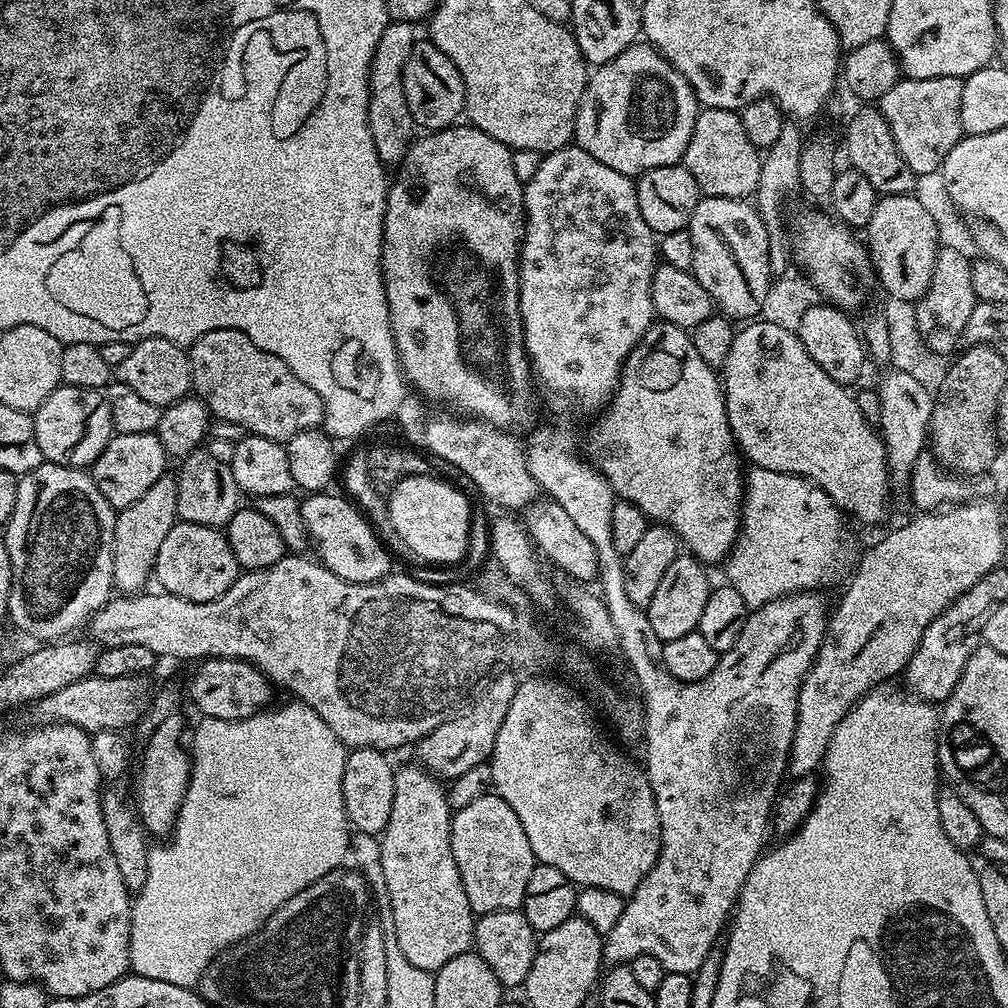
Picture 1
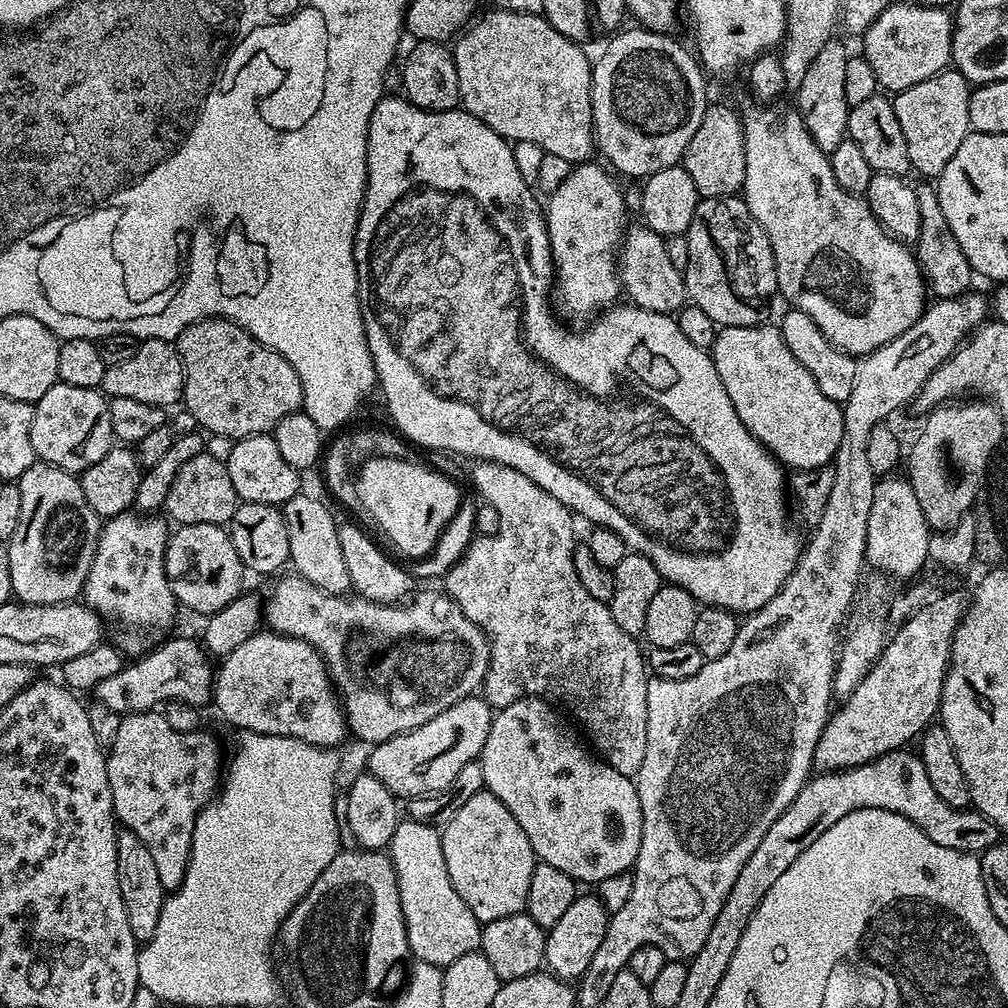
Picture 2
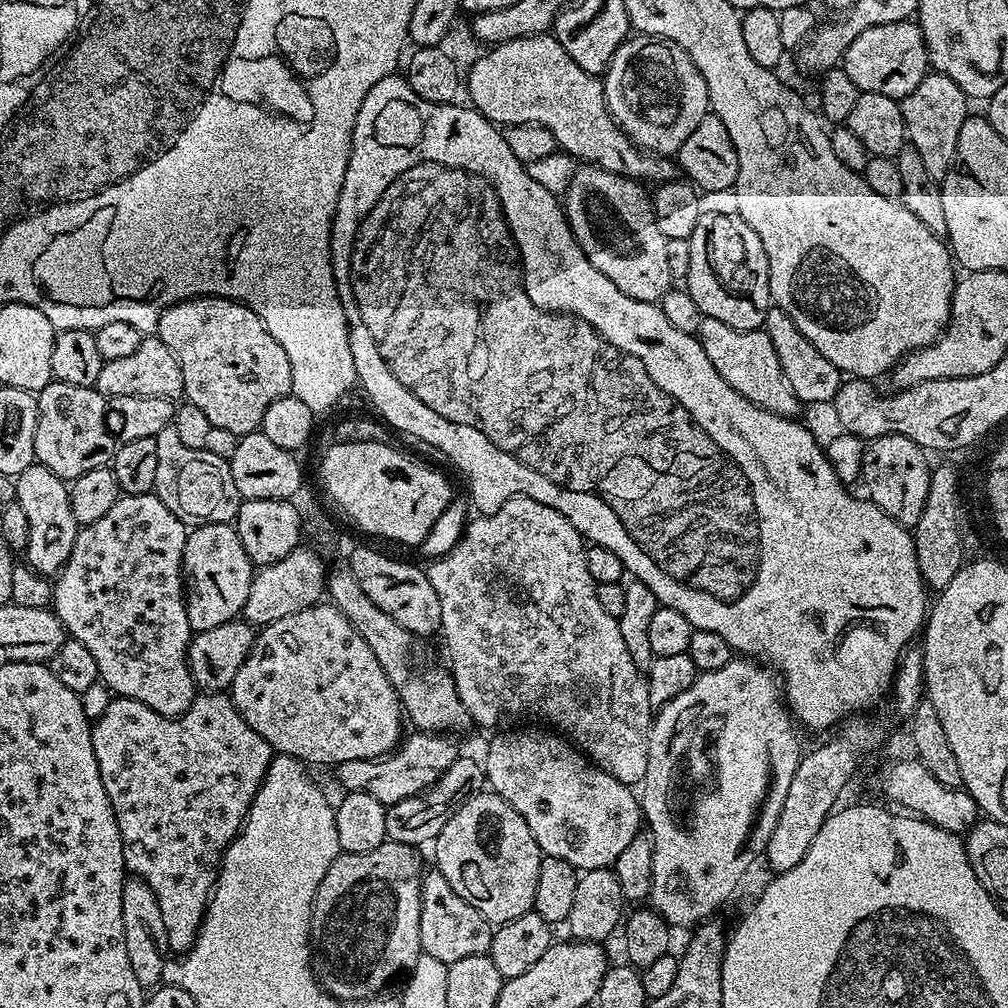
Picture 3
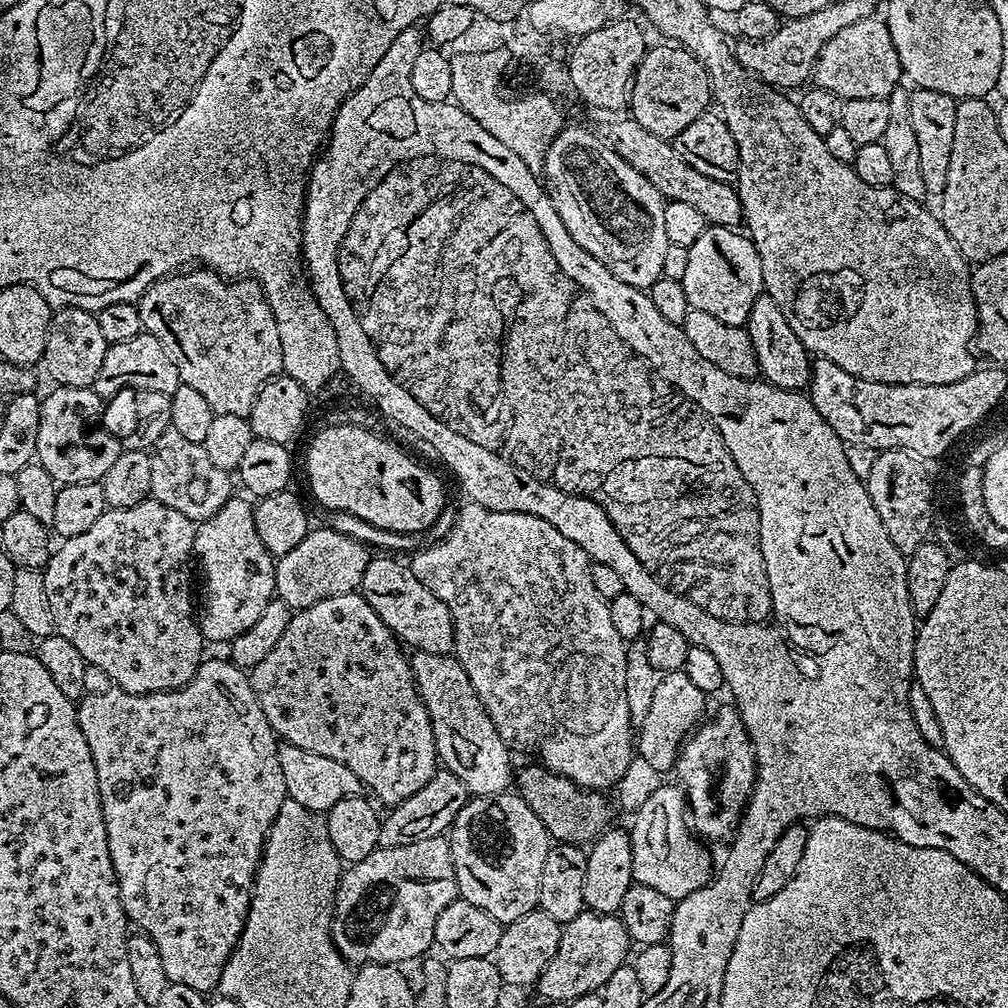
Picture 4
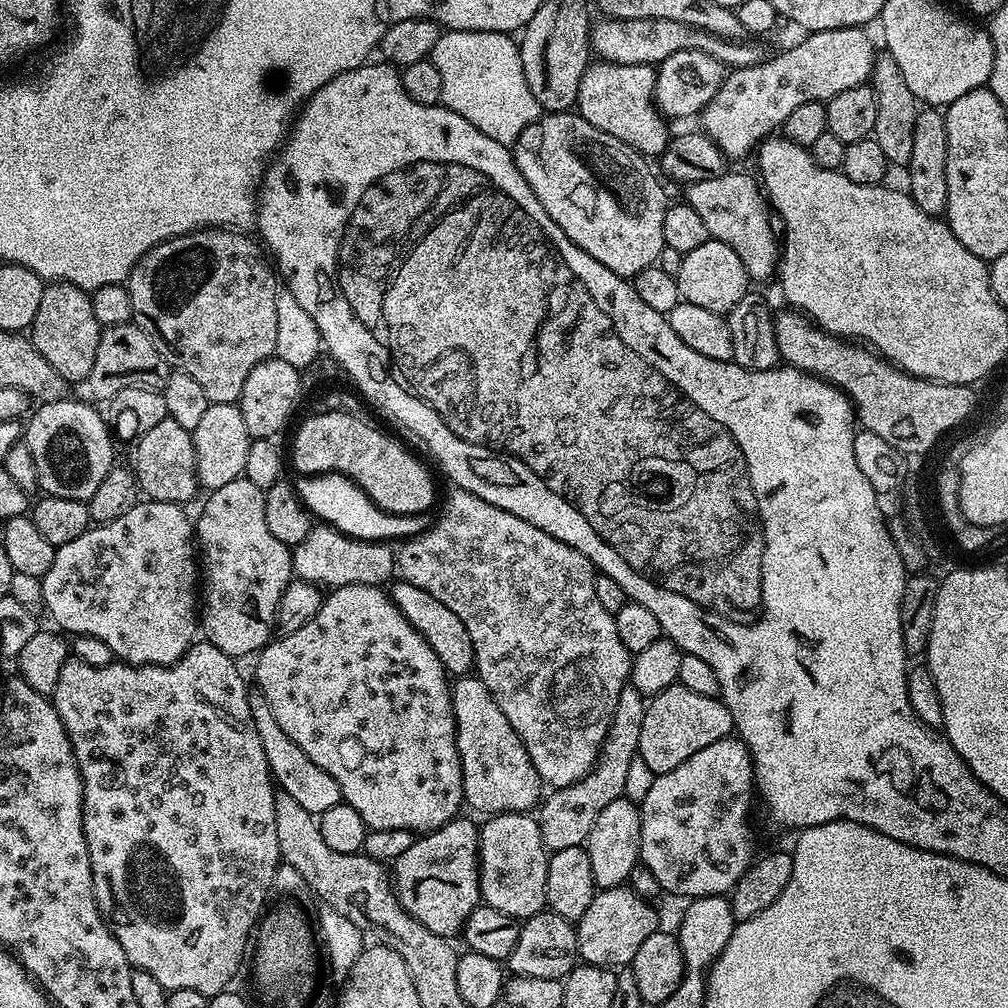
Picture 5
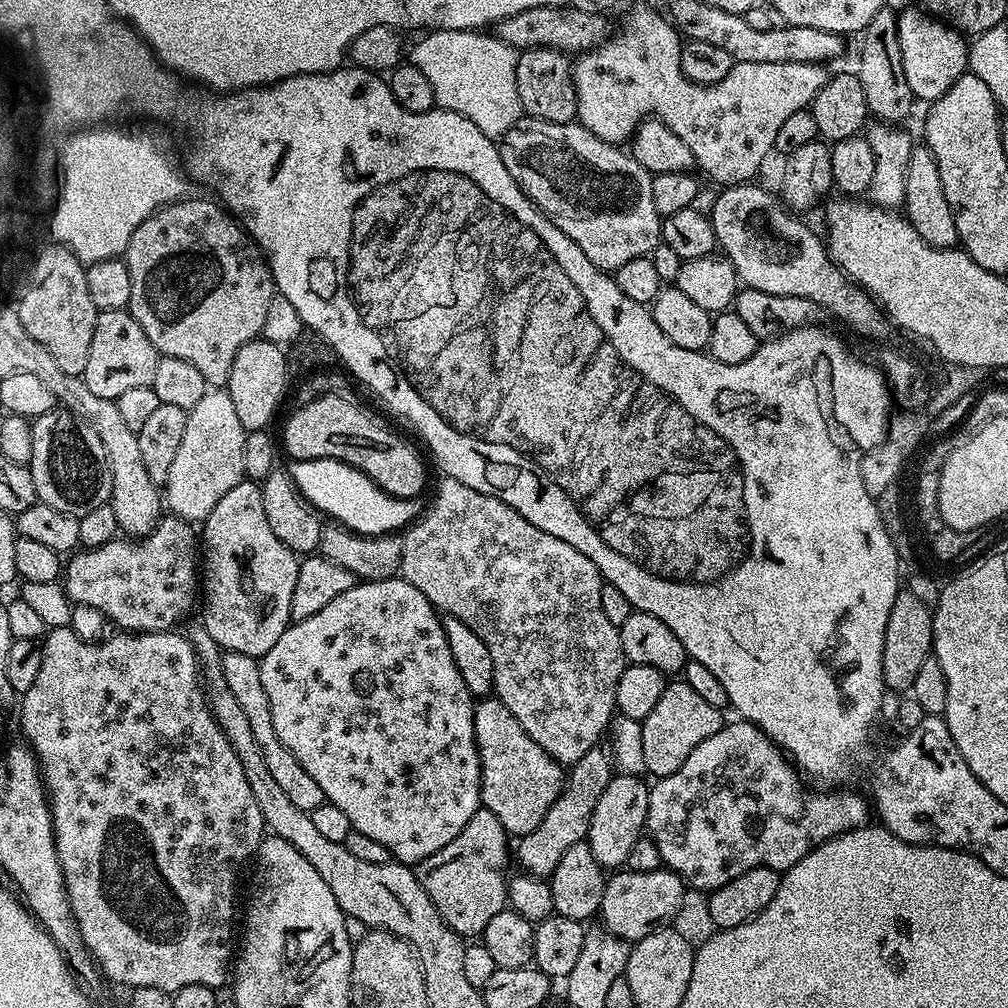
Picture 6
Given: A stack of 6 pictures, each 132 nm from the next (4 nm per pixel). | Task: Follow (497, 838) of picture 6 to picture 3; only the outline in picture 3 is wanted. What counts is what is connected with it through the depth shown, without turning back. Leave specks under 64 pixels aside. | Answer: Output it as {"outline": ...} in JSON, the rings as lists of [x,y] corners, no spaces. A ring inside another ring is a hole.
{"outline":[[[388,840],[369,852],[344,852],[326,871],[312,903],[312,971],[320,987],[335,1000],[367,1001],[379,996],[395,980],[403,981],[418,962],[420,946],[420,923],[422,922],[422,886],[425,869],[420,868],[420,856],[410,844]]]}

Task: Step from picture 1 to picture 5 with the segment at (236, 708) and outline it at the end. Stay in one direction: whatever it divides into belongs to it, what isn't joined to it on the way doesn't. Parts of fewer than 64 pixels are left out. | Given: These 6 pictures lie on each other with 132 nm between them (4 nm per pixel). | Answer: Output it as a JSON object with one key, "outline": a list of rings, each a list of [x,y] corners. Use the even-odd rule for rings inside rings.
{"outline":[[[351,584],[331,589],[325,595],[322,606],[306,626],[299,630],[285,632],[260,649],[256,660],[255,687],[264,695],[266,702],[274,714],[274,722],[282,726],[282,734],[294,742],[294,746],[302,749],[302,754],[322,766],[334,782],[338,782],[340,799],[343,803],[354,806],[358,814],[362,814],[362,822],[369,830],[406,830],[413,834],[433,832],[446,822],[457,819],[459,808],[464,804],[464,787],[462,786],[462,764],[456,745],[456,716],[452,712],[452,689],[450,677],[445,672],[442,662],[438,662],[438,654],[430,650],[430,642],[422,638],[410,622],[402,614],[398,606],[394,606],[391,595],[383,587],[374,584]]]}

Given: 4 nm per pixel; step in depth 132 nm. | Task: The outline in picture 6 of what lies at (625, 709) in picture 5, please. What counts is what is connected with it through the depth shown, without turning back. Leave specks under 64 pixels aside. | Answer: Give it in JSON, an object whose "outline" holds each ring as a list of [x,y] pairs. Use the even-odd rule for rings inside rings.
{"outline":[[[597,746],[586,750],[576,764],[567,769],[566,779],[554,806],[546,810],[546,818],[530,830],[530,834],[519,837],[514,844],[514,860],[521,864],[530,876],[551,877],[552,872],[562,862],[566,850],[575,844],[583,844],[588,839],[590,818],[594,818],[594,806],[602,798],[602,790],[612,781],[614,775],[612,753],[607,747]]]}

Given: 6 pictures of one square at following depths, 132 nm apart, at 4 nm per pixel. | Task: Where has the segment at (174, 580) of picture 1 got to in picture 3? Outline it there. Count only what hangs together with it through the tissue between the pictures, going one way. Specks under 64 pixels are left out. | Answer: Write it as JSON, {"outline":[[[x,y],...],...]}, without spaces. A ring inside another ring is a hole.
{"outline":[[[204,524],[189,531],[182,575],[186,581],[188,621],[193,633],[197,633],[214,630],[214,626],[222,626],[243,613],[246,597],[250,595],[254,565],[232,524]]]}

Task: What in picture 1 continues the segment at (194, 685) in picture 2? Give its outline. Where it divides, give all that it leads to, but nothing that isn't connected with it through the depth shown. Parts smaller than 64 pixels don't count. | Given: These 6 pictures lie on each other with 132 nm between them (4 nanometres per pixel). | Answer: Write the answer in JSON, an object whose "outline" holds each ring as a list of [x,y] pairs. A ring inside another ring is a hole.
{"outline":[[[95,674],[57,690],[46,698],[35,701],[30,711],[37,725],[69,724],[93,734],[108,729],[124,730],[128,724],[134,726],[150,703],[147,679],[144,676],[123,676],[106,678]]]}

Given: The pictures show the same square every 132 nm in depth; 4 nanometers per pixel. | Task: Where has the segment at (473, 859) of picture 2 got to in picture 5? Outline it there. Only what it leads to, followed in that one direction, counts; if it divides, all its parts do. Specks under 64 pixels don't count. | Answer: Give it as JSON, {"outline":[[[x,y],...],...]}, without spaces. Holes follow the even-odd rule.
{"outline":[[[497,812],[489,815],[480,829],[480,899],[485,905],[502,914],[514,917],[517,922],[529,920],[534,914],[545,911],[546,874],[548,857],[540,834],[540,822],[535,815],[527,812]]]}

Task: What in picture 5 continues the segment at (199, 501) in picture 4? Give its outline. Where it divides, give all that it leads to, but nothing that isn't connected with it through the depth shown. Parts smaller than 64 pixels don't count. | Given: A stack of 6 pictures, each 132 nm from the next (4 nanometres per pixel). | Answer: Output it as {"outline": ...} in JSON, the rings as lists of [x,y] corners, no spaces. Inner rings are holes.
{"outline":[[[163,420],[158,426],[146,430],[139,440],[135,441],[136,453],[130,461],[136,474],[136,483],[141,493],[149,500],[170,502],[181,506],[196,496],[198,481],[196,478],[196,451],[192,441],[192,433],[187,432],[178,422]]]}

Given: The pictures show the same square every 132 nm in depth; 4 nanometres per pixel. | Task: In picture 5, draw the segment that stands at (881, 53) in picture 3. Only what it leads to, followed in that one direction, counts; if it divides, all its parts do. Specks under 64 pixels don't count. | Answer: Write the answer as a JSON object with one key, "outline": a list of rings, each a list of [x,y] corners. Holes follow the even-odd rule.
{"outline":[[[863,27],[839,28],[838,30],[822,30],[807,33],[801,44],[780,52],[777,56],[766,58],[763,63],[752,68],[738,68],[729,71],[724,78],[723,86],[714,94],[712,101],[704,107],[702,113],[703,131],[724,151],[725,157],[740,160],[748,151],[755,149],[761,142],[769,139],[777,130],[783,129],[786,118],[802,102],[827,101],[842,90],[850,90],[859,84],[868,84],[872,68],[876,65],[877,49],[872,49],[872,40]]]}

